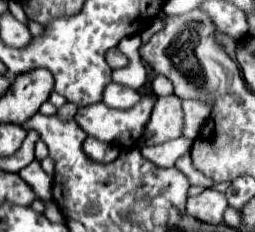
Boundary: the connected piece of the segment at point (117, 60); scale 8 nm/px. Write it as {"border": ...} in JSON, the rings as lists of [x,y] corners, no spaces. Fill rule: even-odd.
{"border":[[[110,48],[106,52],[106,62],[108,62],[110,68],[124,68],[124,66],[128,66],[128,58],[118,48]]]}

